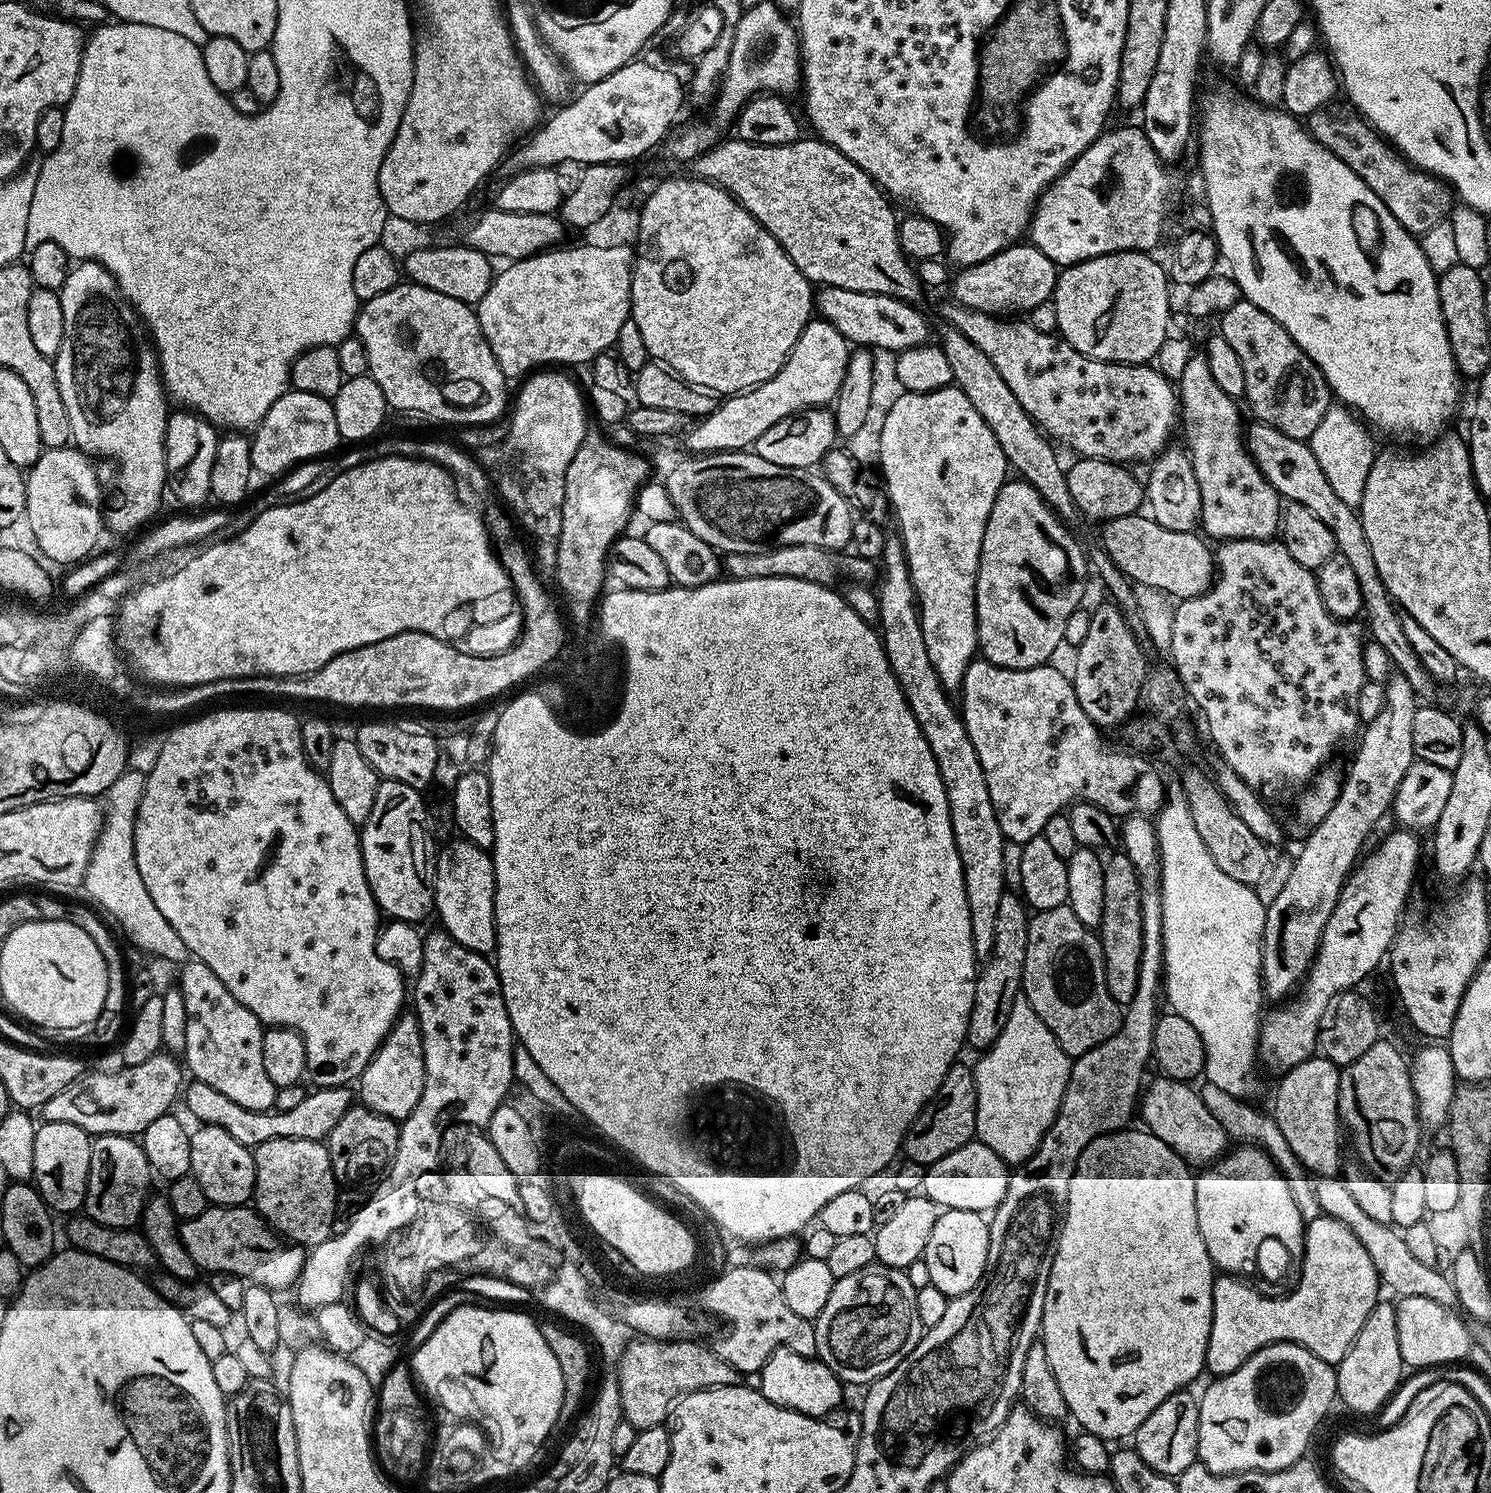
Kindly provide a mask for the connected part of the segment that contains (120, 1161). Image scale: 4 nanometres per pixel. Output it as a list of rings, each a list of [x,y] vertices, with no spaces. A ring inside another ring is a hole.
[[[98,1136],[92,1141],[90,1150],[90,1174],[86,1182],[86,1198],[83,1211],[94,1222],[102,1222],[102,1226],[111,1228],[131,1228],[141,1223],[144,1205],[149,1199],[148,1183],[154,1180],[151,1166],[146,1162],[146,1154],[139,1143],[131,1136]]]

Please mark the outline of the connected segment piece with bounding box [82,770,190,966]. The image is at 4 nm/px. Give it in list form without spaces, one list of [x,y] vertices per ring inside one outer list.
[[[125,770],[108,788],[104,826],[100,829],[100,836],[92,851],[82,888],[92,895],[93,905],[101,904],[120,923],[121,930],[128,935],[134,947],[160,960],[169,960],[175,966],[183,966],[190,959],[186,942],[182,942],[174,926],[170,926],[170,922],[166,922],[165,916],[158,911],[158,906],[154,906],[154,898],[150,898],[150,890],[146,890],[146,882],[142,882],[142,874],[138,874],[138,862],[134,854],[134,826],[146,776],[143,771],[132,771]]]

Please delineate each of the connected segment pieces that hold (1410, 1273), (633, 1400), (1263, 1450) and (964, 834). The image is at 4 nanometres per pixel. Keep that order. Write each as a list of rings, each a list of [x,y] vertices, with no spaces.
[[[1339,1175],[1318,1176],[1311,1182],[1313,1183],[1312,1196],[1316,1199],[1317,1206],[1320,1207],[1317,1209],[1323,1215],[1342,1222],[1342,1226],[1346,1226],[1350,1230],[1350,1234],[1354,1234],[1354,1238],[1358,1238],[1358,1242],[1362,1242],[1366,1254],[1370,1254],[1370,1262],[1374,1262],[1374,1270],[1378,1274],[1381,1285],[1387,1291],[1389,1288],[1396,1298],[1417,1296],[1418,1298],[1430,1298],[1430,1302],[1438,1302],[1447,1308],[1455,1309],[1457,1307],[1456,1291],[1451,1279],[1445,1273],[1443,1276],[1439,1267],[1431,1268],[1422,1262],[1417,1262],[1406,1246],[1401,1229],[1367,1216],[1358,1207],[1358,1201],[1351,1196],[1350,1190],[1346,1190],[1344,1181]]]
[[[638,1338],[620,1356],[620,1365],[614,1372],[622,1394],[624,1420],[637,1430],[658,1426],[667,1421],[674,1402],[691,1392],[703,1388],[726,1388],[729,1384],[740,1384],[741,1373],[734,1370],[711,1347],[699,1339],[649,1340]]]
[[[1278,1342],[1268,1344],[1262,1350],[1250,1354],[1238,1370],[1225,1376],[1217,1376],[1213,1384],[1199,1397],[1198,1418],[1199,1463],[1205,1464],[1211,1472],[1220,1476],[1235,1472],[1277,1472],[1286,1470],[1294,1462],[1305,1459],[1308,1443],[1324,1415],[1337,1403],[1336,1370],[1333,1365],[1322,1362],[1318,1354],[1310,1354],[1297,1344]]]
[[[899,535],[887,537],[882,555],[882,571],[874,591],[880,615],[878,631],[884,642],[890,670],[894,670],[894,678],[898,678],[898,686],[926,742],[930,742],[934,762],[938,762],[938,770],[942,774],[942,786],[946,788],[946,802],[950,806],[950,826],[954,830],[954,842],[962,858],[966,902],[970,906],[970,934],[977,957],[987,958],[991,956],[994,946],[994,917],[998,915],[998,902],[1002,902],[1006,894],[1004,863],[1000,861],[1006,851],[1006,841],[990,802],[990,790],[986,786],[982,762],[978,762],[978,754],[974,750],[974,742],[970,742],[968,737],[963,715],[957,710],[942,682],[938,682],[938,674],[934,674],[934,666],[926,655],[926,638],[922,638],[916,592],[912,589],[908,559],[904,557],[904,544]]]

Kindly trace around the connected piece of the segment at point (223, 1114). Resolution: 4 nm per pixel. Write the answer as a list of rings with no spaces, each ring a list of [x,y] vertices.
[[[193,1079],[191,1083],[183,1089],[182,1104],[183,1107],[188,1108],[193,1121],[218,1126],[226,1130],[230,1138],[242,1142],[242,1146],[253,1150],[262,1142],[270,1142],[274,1138],[327,1141],[330,1130],[338,1126],[342,1114],[346,1114],[346,1110],[354,1104],[354,1092],[351,1087],[316,1088],[309,1091],[307,1096],[302,1098],[302,1102],[292,1107],[291,1110],[259,1112],[258,1110],[246,1110],[246,1106],[238,1106],[238,1102],[230,1102],[226,1094],[218,1094],[218,1090],[214,1090],[214,1086],[206,1086],[206,1082]]]

